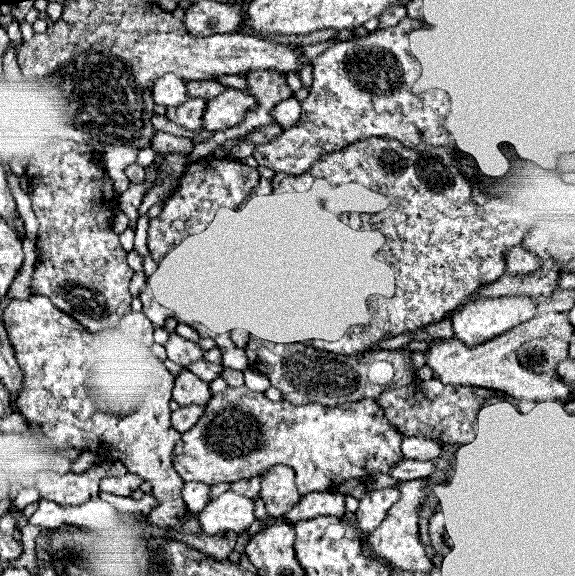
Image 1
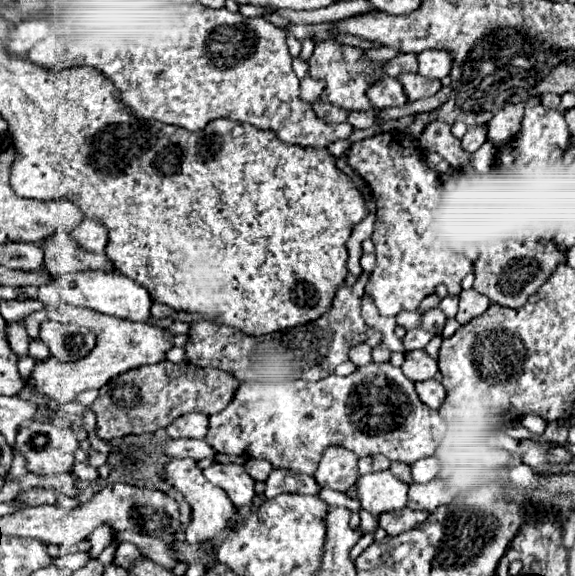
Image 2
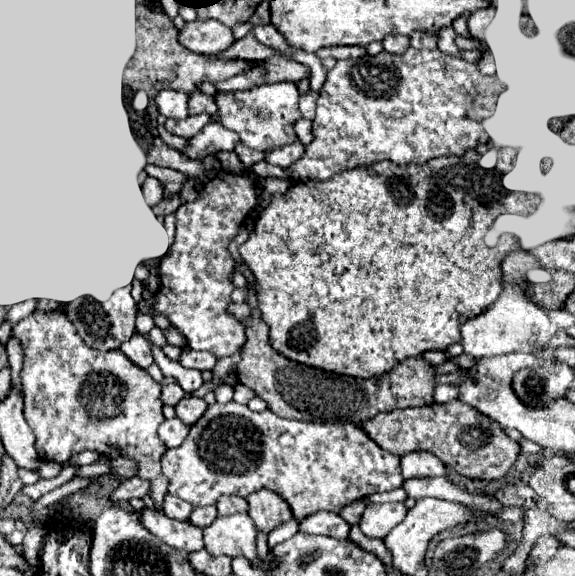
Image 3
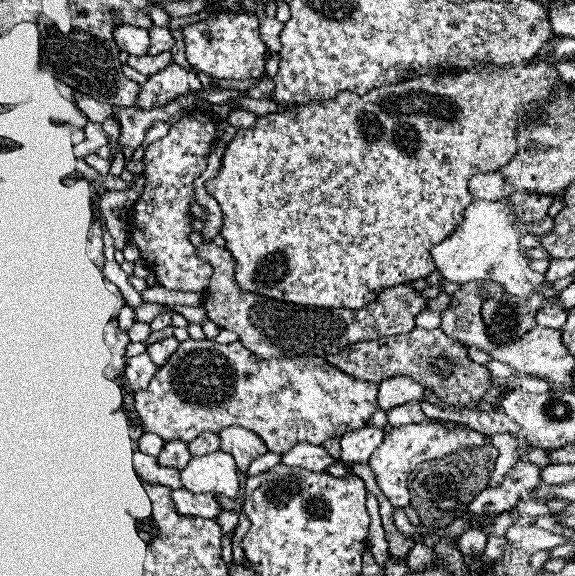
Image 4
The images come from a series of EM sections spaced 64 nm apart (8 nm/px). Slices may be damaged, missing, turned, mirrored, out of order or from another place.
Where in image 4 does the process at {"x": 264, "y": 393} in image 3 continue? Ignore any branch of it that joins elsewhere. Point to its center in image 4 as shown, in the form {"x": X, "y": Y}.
{"x": 271, "y": 329}

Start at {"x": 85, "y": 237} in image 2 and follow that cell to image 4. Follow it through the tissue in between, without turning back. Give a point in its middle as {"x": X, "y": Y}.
{"x": 483, "y": 187}

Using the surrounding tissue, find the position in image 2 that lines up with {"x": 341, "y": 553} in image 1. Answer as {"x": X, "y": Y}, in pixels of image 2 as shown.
{"x": 274, "y": 531}

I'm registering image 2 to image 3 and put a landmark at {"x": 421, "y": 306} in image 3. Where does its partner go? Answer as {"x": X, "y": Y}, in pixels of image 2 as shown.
{"x": 188, "y": 266}

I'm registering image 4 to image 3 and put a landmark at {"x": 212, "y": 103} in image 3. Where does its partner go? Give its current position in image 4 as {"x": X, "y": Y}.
{"x": 176, "y": 38}

